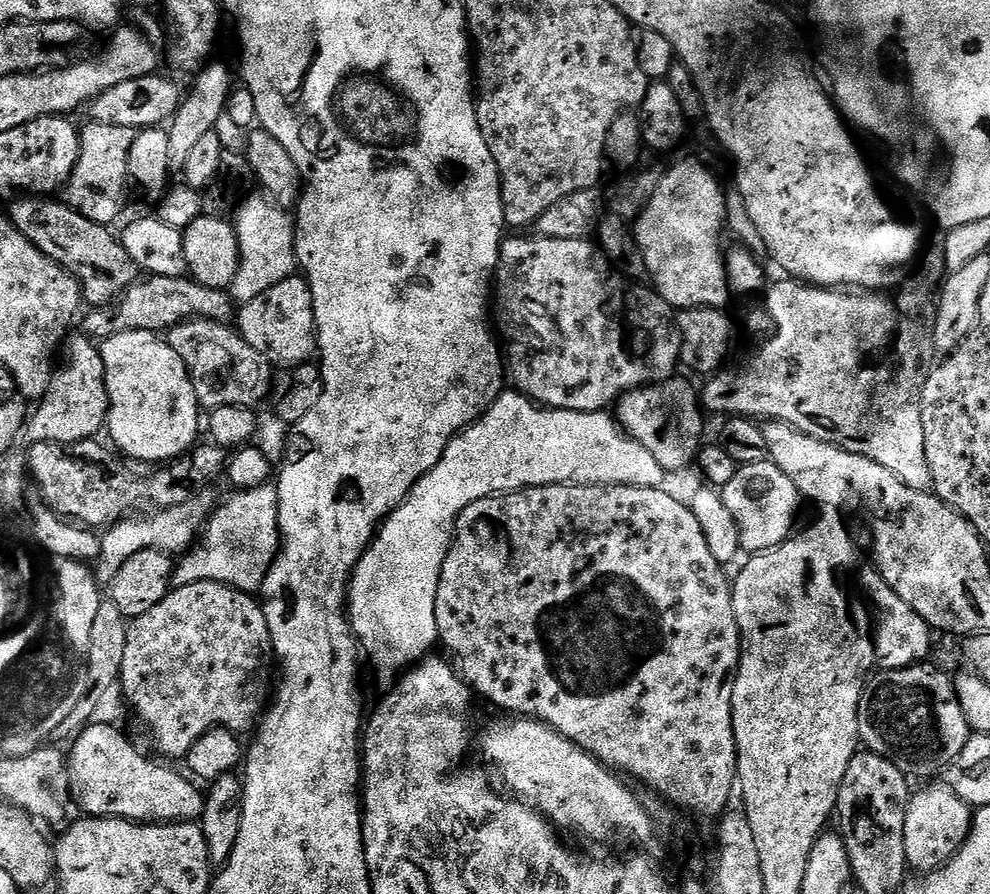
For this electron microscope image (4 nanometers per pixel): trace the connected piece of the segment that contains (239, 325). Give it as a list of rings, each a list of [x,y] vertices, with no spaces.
[[[300,274],[288,276],[253,301],[244,302],[234,324],[242,339],[251,348],[258,350],[258,354],[262,354],[262,358],[266,358],[269,364],[280,370],[309,363],[317,351],[314,300],[308,281]]]

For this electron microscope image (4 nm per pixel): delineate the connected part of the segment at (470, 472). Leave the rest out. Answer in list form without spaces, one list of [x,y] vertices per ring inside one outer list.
[[[507,395],[493,402],[473,424],[446,446],[438,466],[430,470],[391,514],[384,519],[364,557],[356,563],[348,586],[346,615],[363,655],[372,663],[380,680],[392,682],[405,670],[417,665],[438,644],[438,626],[434,618],[434,602],[438,598],[438,578],[442,562],[446,562],[448,546],[456,527],[456,519],[474,502],[487,496],[502,496],[524,488],[541,488],[551,484],[617,484],[639,488],[664,488],[665,473],[642,446],[620,427],[611,411],[579,412],[537,406],[527,396],[517,395],[508,408]]]

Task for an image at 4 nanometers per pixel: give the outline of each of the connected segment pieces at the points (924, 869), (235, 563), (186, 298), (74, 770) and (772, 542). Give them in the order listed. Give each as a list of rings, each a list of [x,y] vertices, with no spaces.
[[[932,786],[916,793],[909,799],[904,845],[908,865],[917,873],[927,874],[944,867],[965,842],[972,828],[973,811],[971,805],[953,789],[944,786]]]
[[[267,484],[232,494],[213,511],[195,548],[177,561],[172,573],[171,585],[174,588],[200,581],[217,581],[240,592],[254,594],[263,587],[281,545],[276,488]]]
[[[145,275],[131,284],[125,292],[110,304],[93,307],[84,320],[83,331],[92,340],[103,342],[114,334],[130,330],[146,330],[157,334],[167,333],[168,329],[183,324],[185,320],[213,320],[219,324],[228,324],[233,319],[233,301],[229,293],[222,288],[202,286],[197,280],[182,276]]]
[[[89,723],[88,727],[71,741],[72,753],[66,756],[66,784],[70,796],[80,803],[81,813],[93,816],[113,816],[141,824],[170,824],[173,822],[196,822],[204,812],[205,793],[195,788],[187,775],[179,776],[172,768],[163,768],[147,760],[112,724]]]
[[[769,459],[739,465],[734,478],[722,489],[722,495],[726,510],[730,510],[737,523],[740,547],[745,553],[770,552],[779,544],[785,544],[797,527],[796,511],[802,505],[800,491]]]

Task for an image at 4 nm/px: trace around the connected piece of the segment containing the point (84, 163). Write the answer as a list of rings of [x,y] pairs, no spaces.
[[[95,122],[89,123],[89,125],[89,128],[85,127],[80,134],[80,153],[72,176],[66,185],[66,193],[68,192],[66,203],[75,212],[81,212],[83,216],[90,218],[90,222],[112,226],[115,225],[115,220],[123,214],[124,203],[128,200],[128,188],[130,189],[128,155],[130,154],[130,146],[134,146],[137,129],[126,126],[106,126]]]

